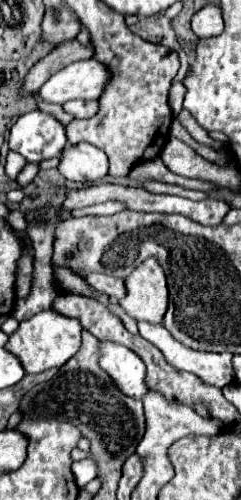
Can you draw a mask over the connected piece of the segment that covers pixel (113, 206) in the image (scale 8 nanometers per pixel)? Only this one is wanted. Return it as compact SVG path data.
M107 201L104 203L96 204L94 206L77 209L70 212L71 217L81 217L86 215L112 215L117 212L123 211L126 206L119 201Z

